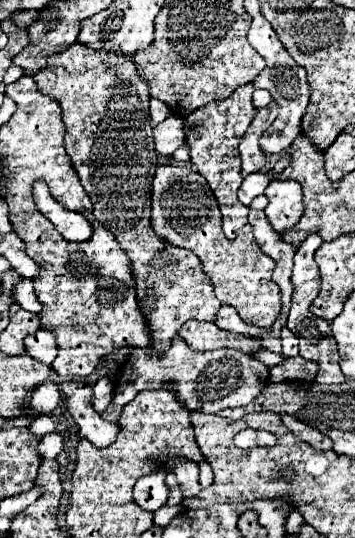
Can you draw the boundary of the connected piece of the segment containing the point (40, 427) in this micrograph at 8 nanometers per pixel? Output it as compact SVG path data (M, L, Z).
M39 416L33 424L31 424L31 432L33 434L39 434L39 436L45 436L49 432L55 432L55 422L49 418L49 416Z

